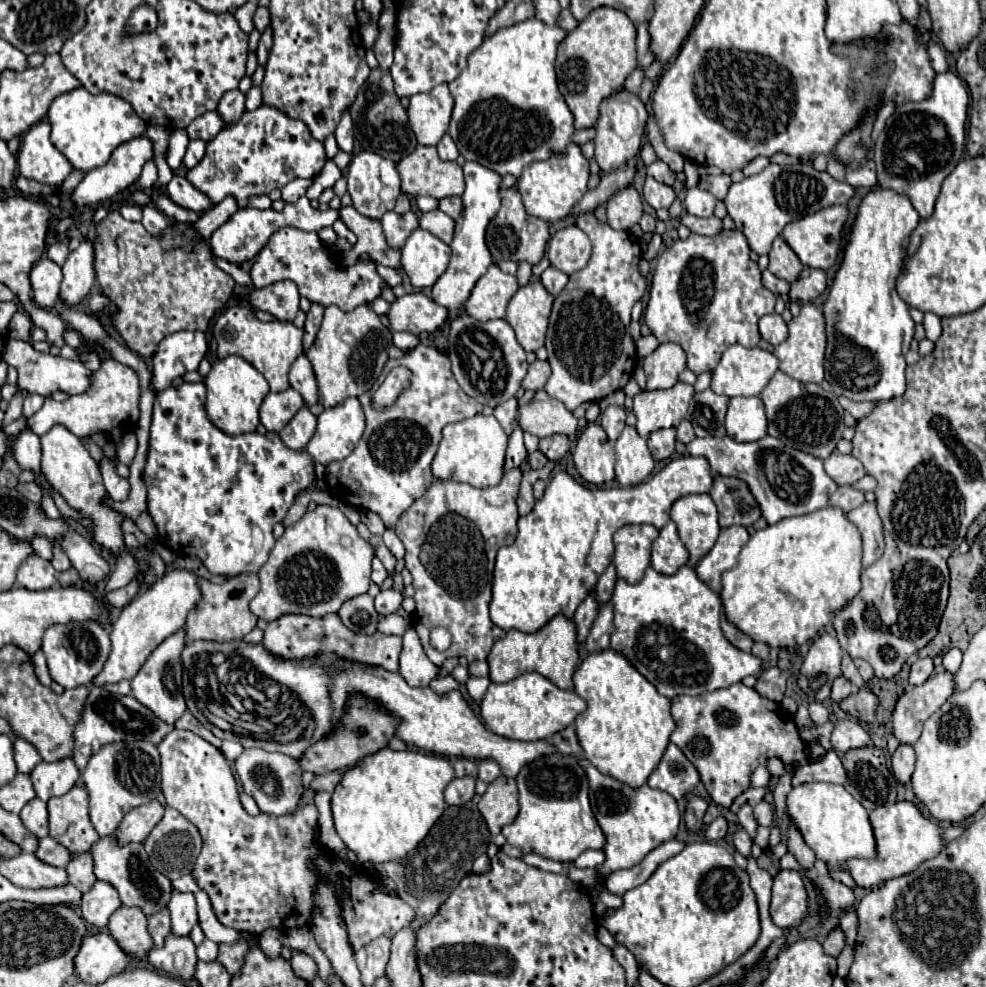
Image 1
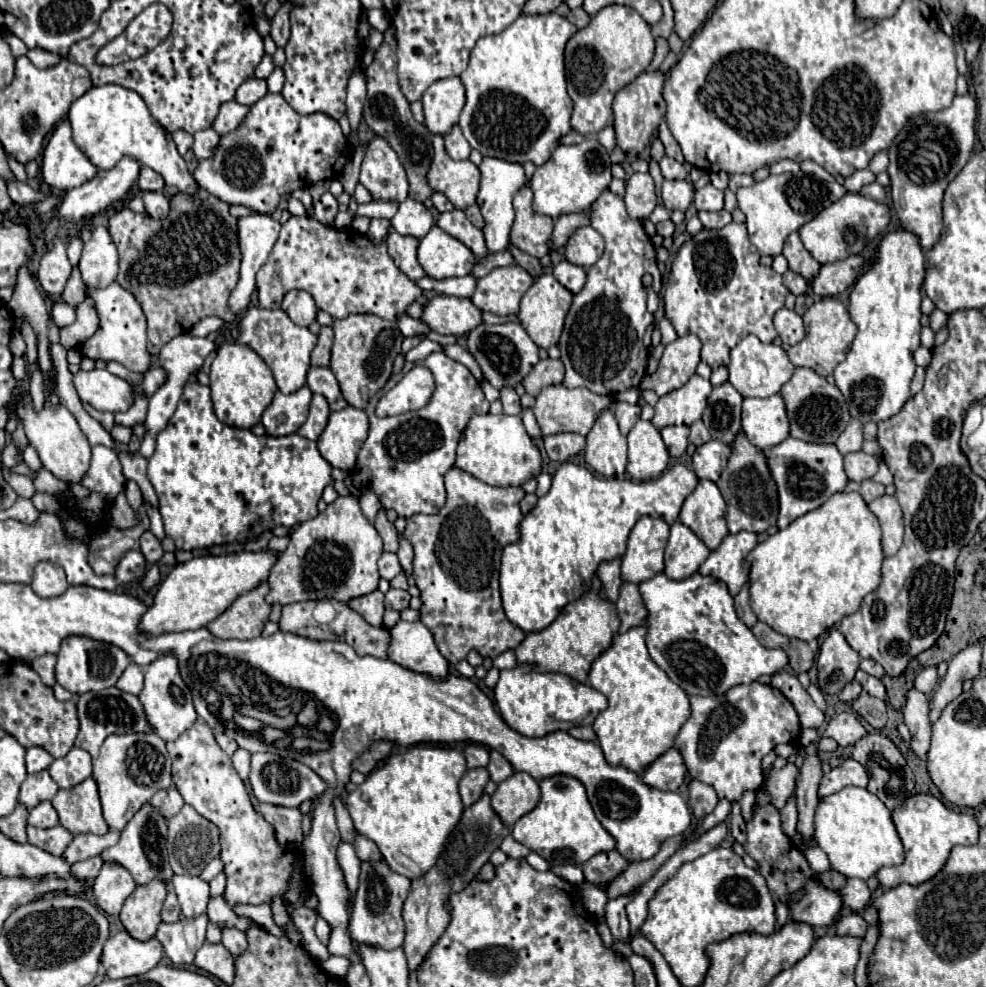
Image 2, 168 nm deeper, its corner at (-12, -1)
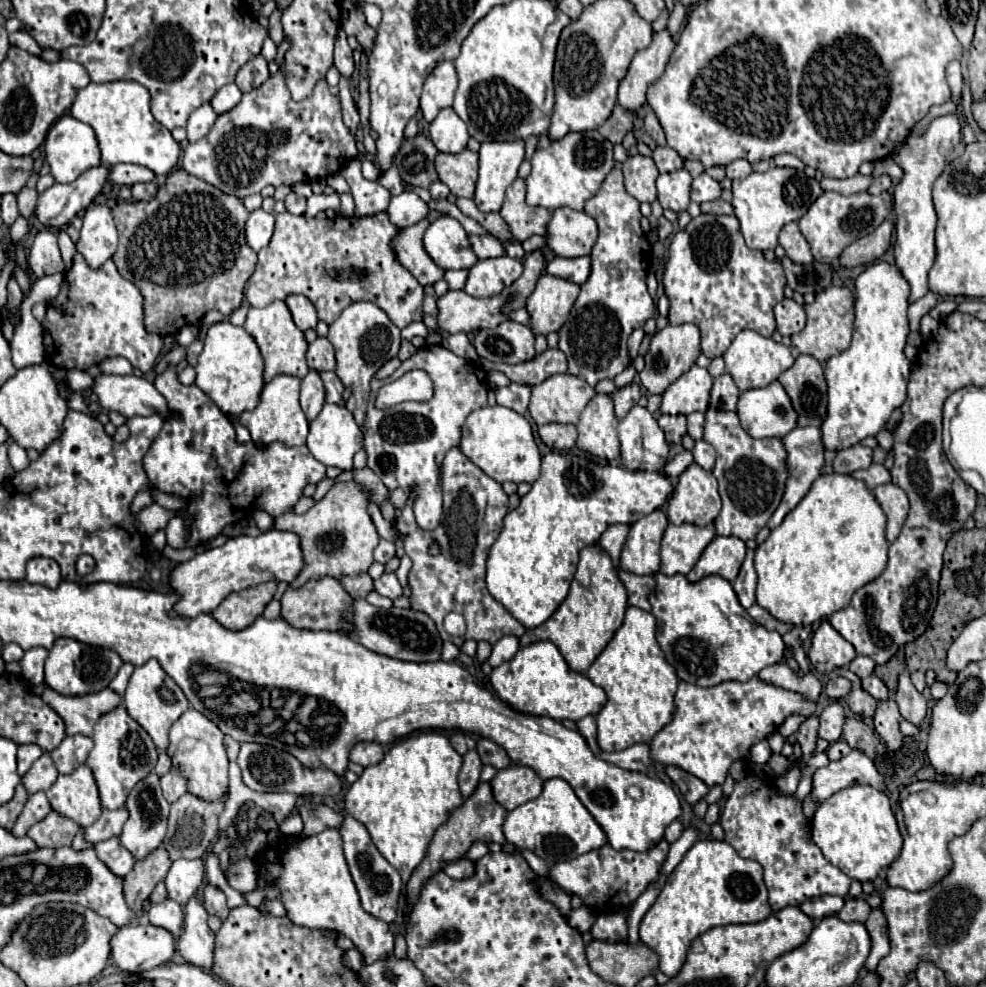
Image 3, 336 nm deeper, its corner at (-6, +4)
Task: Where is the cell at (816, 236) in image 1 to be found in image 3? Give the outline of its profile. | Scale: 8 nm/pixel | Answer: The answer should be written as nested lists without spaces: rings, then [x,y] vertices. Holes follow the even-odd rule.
[[[831,191],[817,197],[817,201],[809,207],[809,211],[799,219],[799,227],[811,245],[813,257],[821,263],[831,263],[843,253],[847,245],[873,233],[889,217],[891,209],[893,209],[893,199],[887,191],[883,191],[881,195],[871,195],[867,191],[861,191],[849,197]]]

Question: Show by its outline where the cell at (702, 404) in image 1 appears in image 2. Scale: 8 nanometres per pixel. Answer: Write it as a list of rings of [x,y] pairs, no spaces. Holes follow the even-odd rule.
[[[725,382],[723,386],[713,388],[709,404],[703,412],[703,422],[711,432],[713,440],[733,442],[741,432],[741,394]]]

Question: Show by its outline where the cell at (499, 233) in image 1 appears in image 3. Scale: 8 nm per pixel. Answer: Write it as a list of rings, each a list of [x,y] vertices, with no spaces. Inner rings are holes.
[[[517,177],[507,189],[499,215],[509,223],[513,235],[525,241],[531,235],[545,235],[545,223],[551,213],[545,207],[531,207],[525,203],[525,181]]]

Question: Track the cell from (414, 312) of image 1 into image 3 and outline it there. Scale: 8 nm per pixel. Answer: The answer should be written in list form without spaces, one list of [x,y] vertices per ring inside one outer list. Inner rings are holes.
[[[533,251],[533,253],[529,253],[525,257],[525,269],[523,269],[521,277],[515,283],[511,283],[509,287],[505,287],[499,295],[475,299],[475,297],[467,295],[465,291],[447,291],[443,297],[437,299],[437,309],[439,309],[437,321],[439,321],[439,325],[447,333],[459,333],[459,331],[471,333],[471,331],[479,331],[479,329],[493,329],[493,327],[497,327],[499,323],[509,319],[509,313],[525,307],[529,295],[535,289],[535,283],[539,279],[539,275],[543,273],[543,267],[545,267],[543,253],[541,251]]]

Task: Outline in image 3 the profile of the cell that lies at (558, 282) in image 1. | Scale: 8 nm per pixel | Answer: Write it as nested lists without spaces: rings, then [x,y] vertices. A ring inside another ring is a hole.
[[[553,257],[547,263],[547,273],[569,279],[573,283],[585,283],[589,273],[591,273],[591,257],[575,257],[575,259],[563,259],[563,257]]]

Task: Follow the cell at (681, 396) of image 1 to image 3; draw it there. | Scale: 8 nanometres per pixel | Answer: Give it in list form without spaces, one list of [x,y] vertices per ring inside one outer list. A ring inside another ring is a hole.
[[[693,365],[683,373],[665,393],[661,403],[661,413],[669,415],[689,415],[693,411],[705,413],[709,407],[709,393],[713,387],[713,377],[707,369]]]

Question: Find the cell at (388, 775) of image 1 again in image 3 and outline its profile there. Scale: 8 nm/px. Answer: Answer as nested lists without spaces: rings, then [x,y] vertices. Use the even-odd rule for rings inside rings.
[[[435,731],[415,733],[401,741],[397,741],[383,757],[381,763],[367,767],[363,775],[349,787],[345,799],[347,799],[347,813],[353,815],[359,823],[363,823],[375,843],[375,847],[381,851],[381,855],[399,871],[403,883],[409,881],[413,869],[423,861],[429,843],[441,823],[449,819],[449,815],[463,803],[457,775],[461,769],[463,757],[451,747],[449,739]]]

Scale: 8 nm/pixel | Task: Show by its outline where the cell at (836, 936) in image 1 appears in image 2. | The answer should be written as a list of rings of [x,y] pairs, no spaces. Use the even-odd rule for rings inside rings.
[[[847,914],[837,922],[837,934],[839,936],[855,936],[863,938],[867,932],[867,922],[861,918],[861,914]]]

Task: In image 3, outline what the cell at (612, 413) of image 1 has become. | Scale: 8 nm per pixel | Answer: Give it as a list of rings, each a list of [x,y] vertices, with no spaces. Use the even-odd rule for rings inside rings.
[[[631,383],[631,385],[625,385],[625,387],[617,389],[615,393],[611,393],[611,397],[613,397],[613,403],[615,403],[617,419],[623,419],[629,413],[629,409],[633,405],[637,405],[637,401],[641,397],[641,389],[639,389],[637,383]]]

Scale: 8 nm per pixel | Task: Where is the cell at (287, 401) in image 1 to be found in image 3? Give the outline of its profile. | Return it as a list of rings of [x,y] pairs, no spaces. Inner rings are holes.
[[[277,375],[277,379],[271,379],[269,383],[265,383],[257,407],[251,411],[243,411],[239,415],[239,423],[249,429],[251,441],[255,443],[255,447],[263,449],[275,441],[279,441],[285,447],[305,445],[307,433],[309,433],[309,421],[299,405],[299,383],[301,381],[293,375]]]

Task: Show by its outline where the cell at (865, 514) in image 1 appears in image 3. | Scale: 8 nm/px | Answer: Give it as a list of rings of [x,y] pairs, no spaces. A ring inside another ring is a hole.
[[[885,483],[873,489],[877,501],[881,503],[883,511],[887,513],[887,541],[893,543],[907,519],[909,513],[909,499],[905,491],[893,483]]]

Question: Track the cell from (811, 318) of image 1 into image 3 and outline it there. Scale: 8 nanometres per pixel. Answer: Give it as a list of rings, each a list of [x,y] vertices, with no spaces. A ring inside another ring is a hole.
[[[827,287],[817,293],[811,305],[805,305],[807,325],[797,335],[791,335],[791,355],[799,357],[803,353],[813,355],[817,361],[825,363],[833,355],[845,351],[851,343],[853,319],[855,319],[855,295],[847,287]]]

